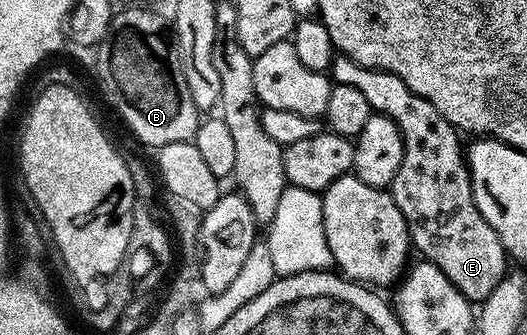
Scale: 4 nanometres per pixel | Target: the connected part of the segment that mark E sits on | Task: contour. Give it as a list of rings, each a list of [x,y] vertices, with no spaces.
[[[339,54],[330,64],[328,75],[334,83],[352,85],[352,89],[360,89],[371,112],[386,115],[400,129],[404,141],[404,157],[388,190],[393,195],[400,213],[404,213],[413,250],[417,254],[419,251],[422,254],[419,256],[425,262],[436,265],[436,269],[440,269],[440,273],[444,273],[444,277],[448,277],[448,281],[452,281],[452,285],[456,285],[456,289],[460,289],[462,296],[469,299],[471,304],[485,303],[492,289],[496,289],[496,285],[500,285],[500,281],[508,274],[508,256],[500,237],[492,229],[492,225],[484,221],[480,209],[476,209],[474,204],[470,168],[466,166],[464,143],[462,147],[461,141],[458,140],[459,132],[438,112],[432,101],[412,93],[412,89],[408,89],[408,85],[404,85],[398,75],[379,71],[376,67],[365,67],[344,54]]]

